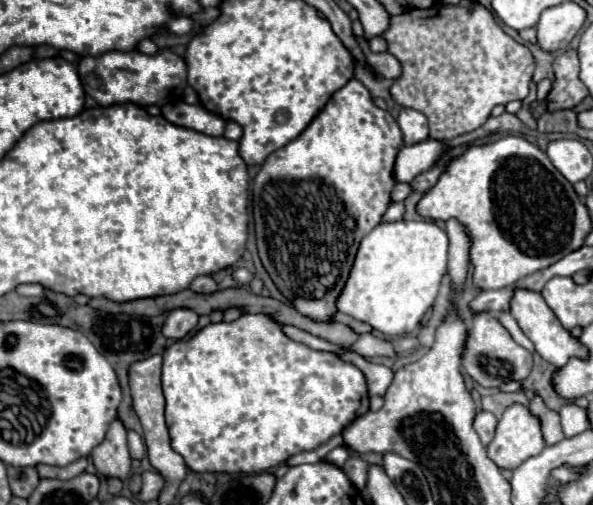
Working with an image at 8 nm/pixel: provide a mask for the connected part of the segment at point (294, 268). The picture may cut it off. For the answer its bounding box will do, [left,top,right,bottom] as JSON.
[252,79,402,321]

